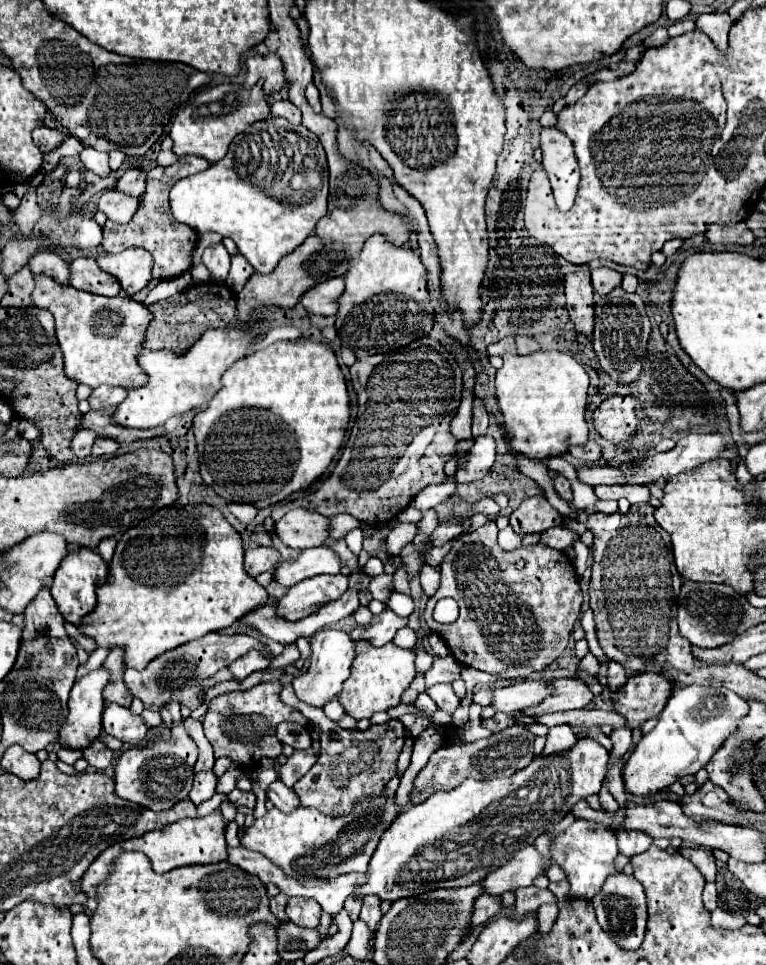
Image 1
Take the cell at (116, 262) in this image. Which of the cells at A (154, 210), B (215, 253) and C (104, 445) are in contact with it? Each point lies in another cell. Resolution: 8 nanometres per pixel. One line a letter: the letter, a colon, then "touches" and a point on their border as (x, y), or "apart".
A: touches (136, 247)
B: apart
C: apart

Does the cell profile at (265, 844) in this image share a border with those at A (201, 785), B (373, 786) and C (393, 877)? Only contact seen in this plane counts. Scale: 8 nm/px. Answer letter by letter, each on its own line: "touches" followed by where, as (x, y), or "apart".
A: apart
B: touches (345, 814)
C: touches (379, 840)

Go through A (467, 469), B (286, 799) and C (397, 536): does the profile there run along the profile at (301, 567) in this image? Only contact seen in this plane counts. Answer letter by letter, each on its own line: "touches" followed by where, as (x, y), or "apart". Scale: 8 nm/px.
A: apart
B: apart
C: apart

